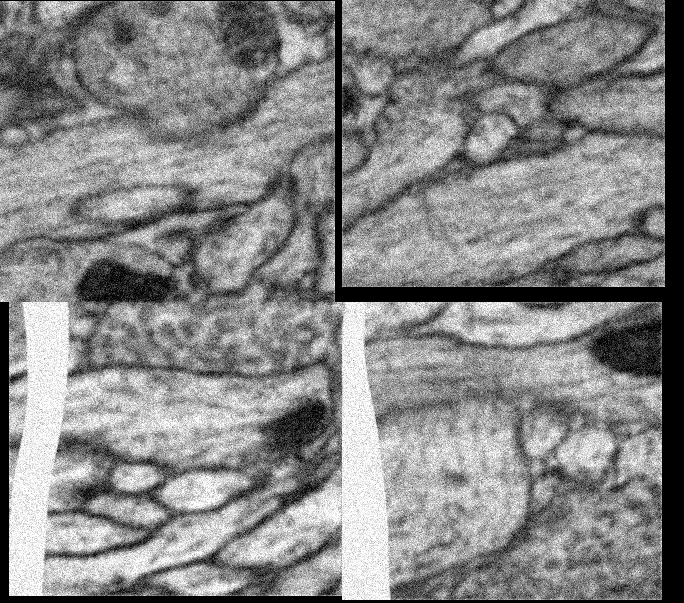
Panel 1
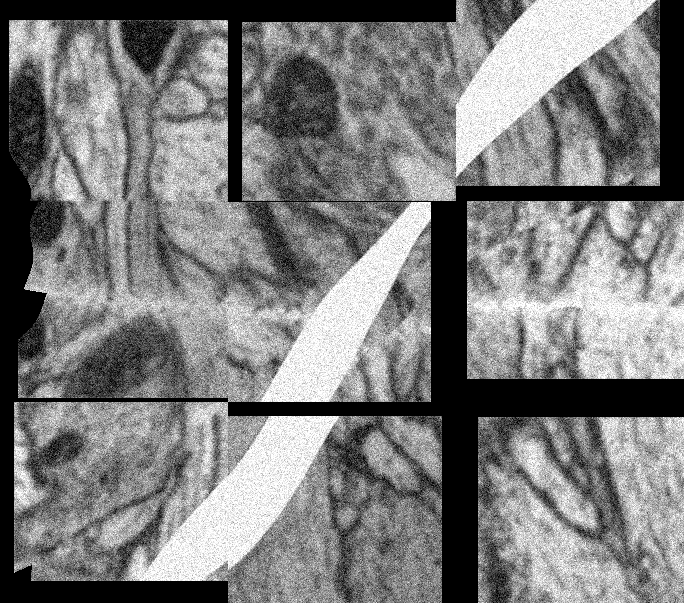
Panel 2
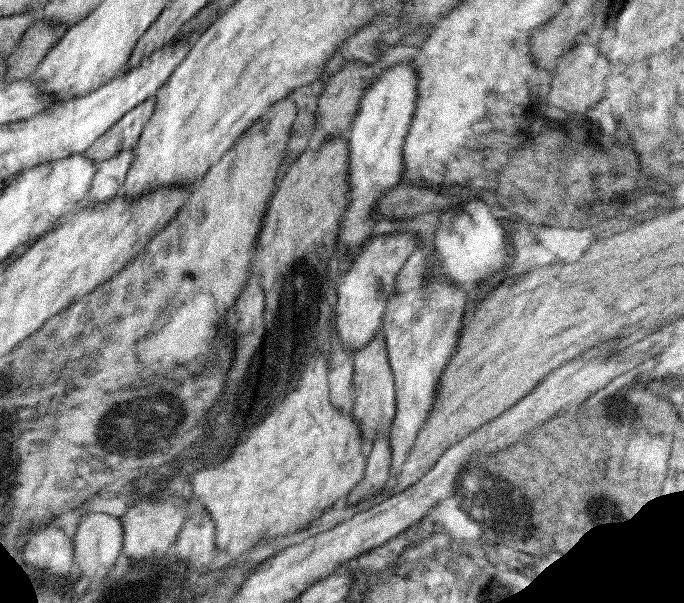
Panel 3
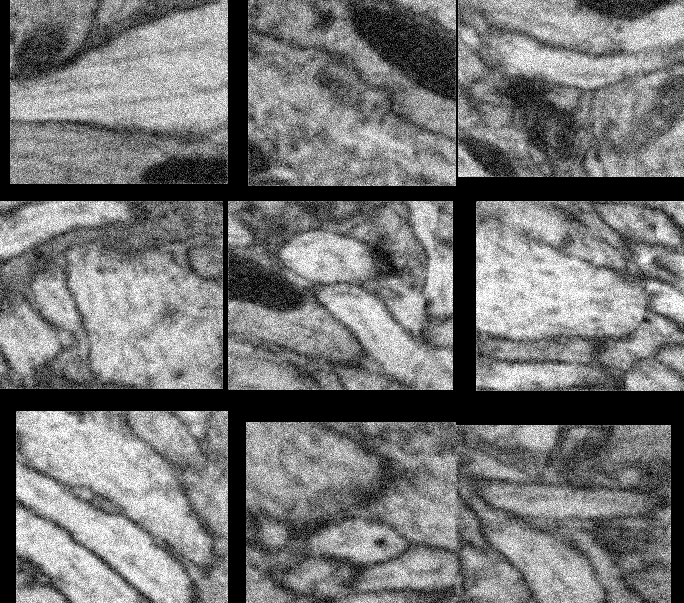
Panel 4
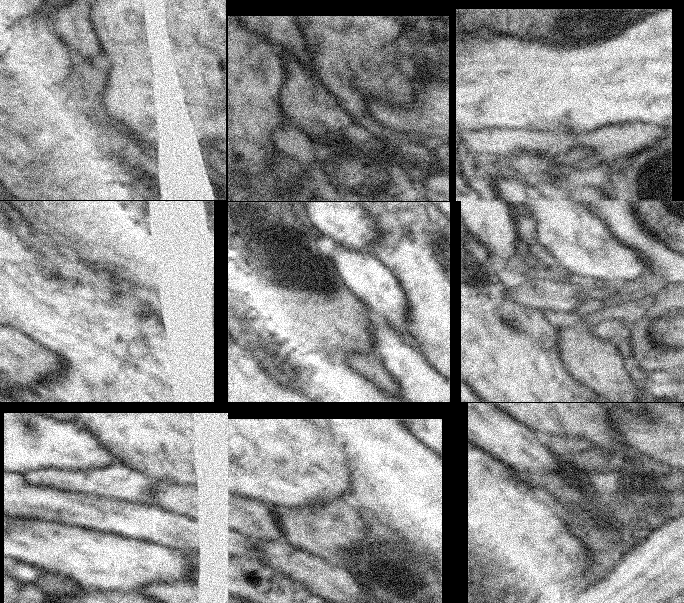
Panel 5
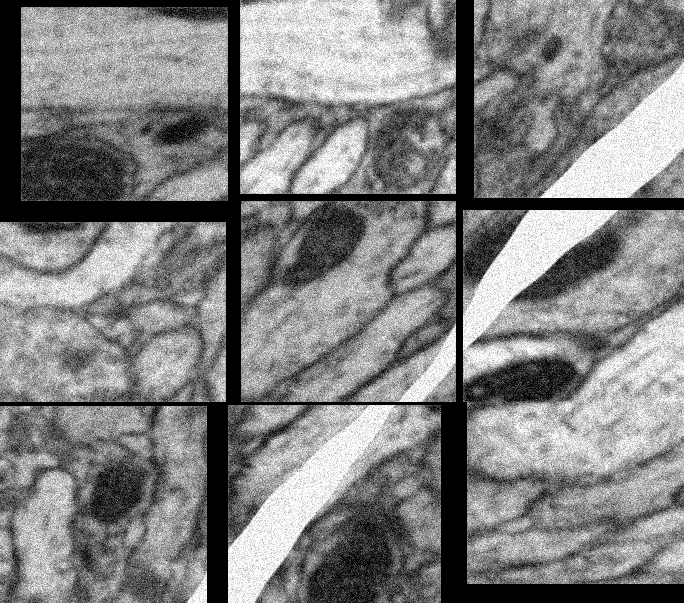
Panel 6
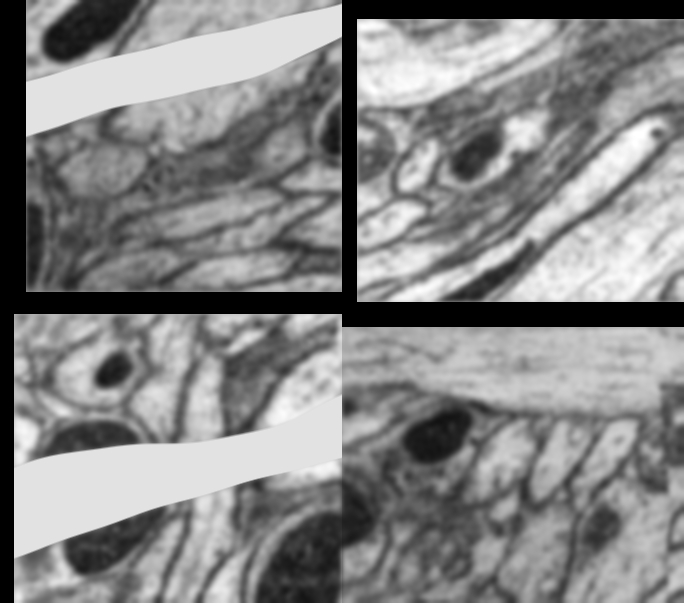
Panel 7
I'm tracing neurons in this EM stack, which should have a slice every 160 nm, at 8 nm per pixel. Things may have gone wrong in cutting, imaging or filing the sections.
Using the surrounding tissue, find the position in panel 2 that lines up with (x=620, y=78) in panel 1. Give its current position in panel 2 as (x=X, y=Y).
(x=535, y=332)

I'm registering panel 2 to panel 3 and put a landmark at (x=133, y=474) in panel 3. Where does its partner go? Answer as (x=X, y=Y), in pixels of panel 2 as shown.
(x=260, y=61)

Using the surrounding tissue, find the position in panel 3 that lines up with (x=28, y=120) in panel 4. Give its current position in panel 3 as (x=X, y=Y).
(x=590, y=362)

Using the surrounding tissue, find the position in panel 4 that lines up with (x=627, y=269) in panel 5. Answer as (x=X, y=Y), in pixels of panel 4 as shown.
(x=559, y=77)

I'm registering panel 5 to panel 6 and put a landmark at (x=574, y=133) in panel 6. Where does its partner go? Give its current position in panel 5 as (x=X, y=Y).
(x=140, y=148)

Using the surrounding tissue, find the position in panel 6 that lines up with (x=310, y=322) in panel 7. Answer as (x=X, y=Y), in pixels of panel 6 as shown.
(x=390, y=332)

